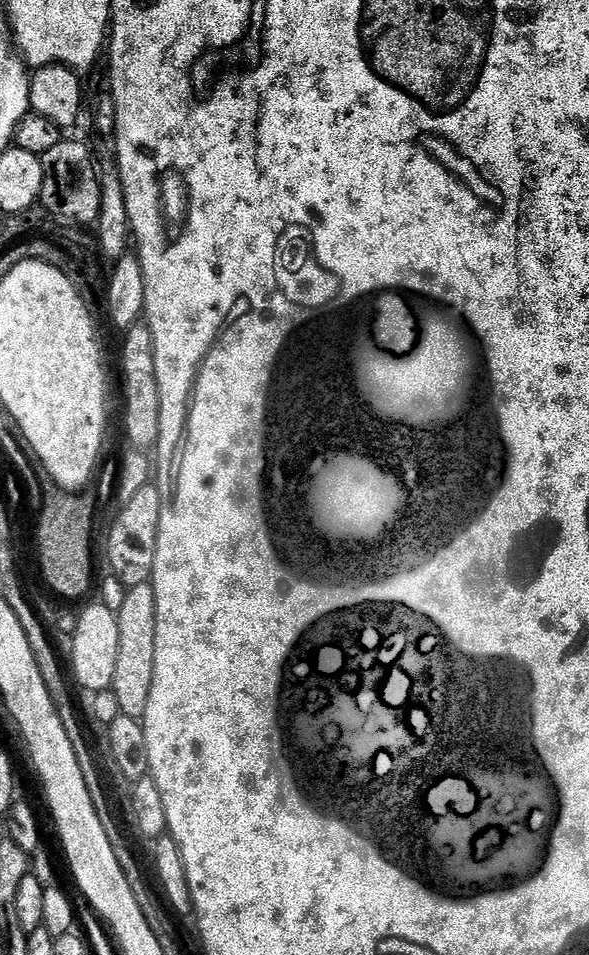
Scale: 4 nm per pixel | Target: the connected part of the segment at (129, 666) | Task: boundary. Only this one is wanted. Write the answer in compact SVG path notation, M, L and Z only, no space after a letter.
M151 583L134 586L126 591L126 602L116 613L118 622L118 666L114 666L114 682L111 692L118 698L120 715L140 720L146 714L146 702L150 702L150 686L154 686L154 630L156 629L156 603Z

